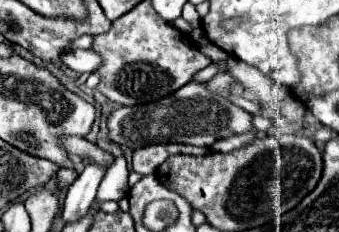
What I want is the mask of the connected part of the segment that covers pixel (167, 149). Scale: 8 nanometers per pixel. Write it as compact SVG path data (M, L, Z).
M152 144L134 150L132 168L138 174L154 174L156 168L172 154L190 154L190 156L208 156L210 148L198 148L198 146L186 146L186 144Z

